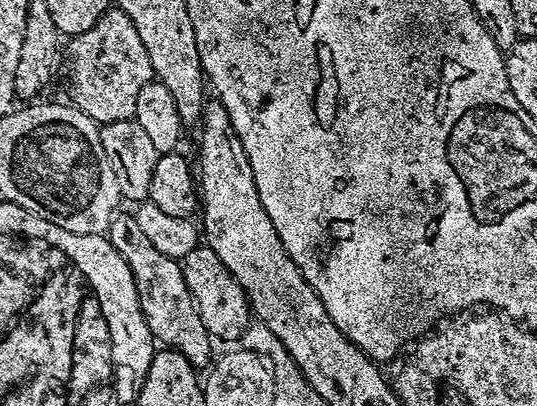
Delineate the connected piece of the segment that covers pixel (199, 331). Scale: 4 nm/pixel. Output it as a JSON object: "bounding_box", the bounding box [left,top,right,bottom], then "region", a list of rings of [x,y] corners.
{"bounding_box":[106,214,214,368],"region":[[[117,214],[112,220],[106,238],[124,255],[132,269],[136,287],[140,291],[140,308],[146,317],[148,328],[152,331],[153,340],[160,342],[161,339],[165,348],[181,351],[193,367],[207,368],[214,359],[214,339],[200,316],[199,308],[196,307],[196,298],[187,285],[183,266],[177,260],[166,257],[166,253],[158,253],[158,249],[150,245],[146,233],[142,233],[138,225],[135,214],[124,214]]]}

